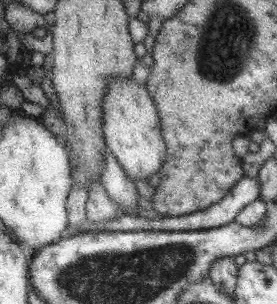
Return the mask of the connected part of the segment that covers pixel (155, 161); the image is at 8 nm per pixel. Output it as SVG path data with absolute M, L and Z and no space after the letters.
M115 78L104 95L103 131L108 149L124 172L134 180L148 180L150 174L160 172L166 160L164 140L158 109L150 98L147 87L131 78Z

